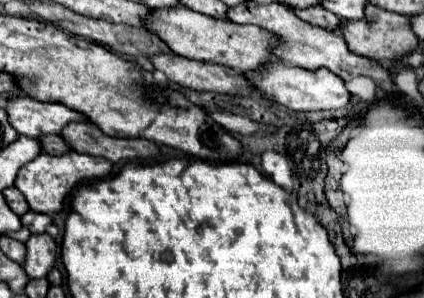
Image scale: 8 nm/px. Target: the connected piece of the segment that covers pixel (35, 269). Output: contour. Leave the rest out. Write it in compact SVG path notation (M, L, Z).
M33 234L27 240L27 258L25 258L25 272L29 278L45 278L51 268L55 266L57 258L57 244L49 234Z

